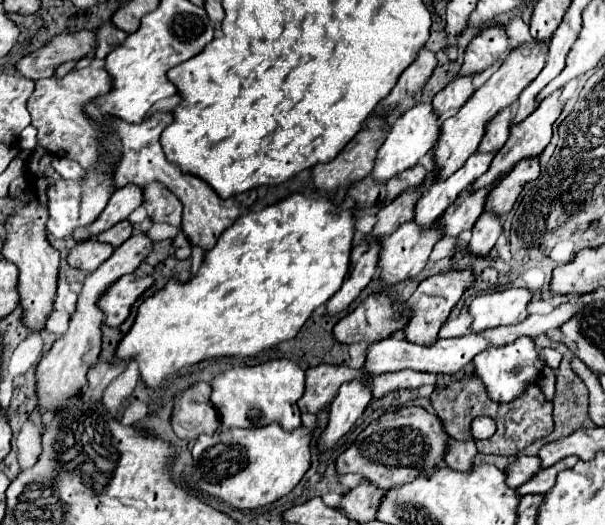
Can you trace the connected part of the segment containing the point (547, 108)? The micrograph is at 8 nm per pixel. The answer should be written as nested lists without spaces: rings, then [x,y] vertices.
[[[561,91],[549,95],[527,119],[523,119],[521,123],[517,123],[517,125],[511,127],[511,135],[509,135],[505,147],[503,147],[501,151],[497,151],[497,155],[493,157],[493,161],[491,161],[487,173],[483,173],[479,179],[475,179],[475,183],[471,185],[471,191],[491,187],[491,185],[497,183],[501,177],[509,175],[509,171],[513,171],[513,167],[515,167],[519,161],[523,161],[523,159],[527,159],[527,157],[539,157],[539,155],[541,155],[541,151],[543,151],[543,149],[547,147],[547,143],[551,141],[551,127],[553,127],[555,119],[557,119],[559,113],[561,113],[559,95],[561,95]]]

